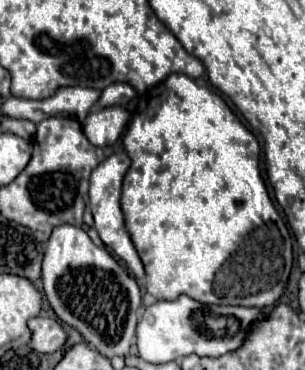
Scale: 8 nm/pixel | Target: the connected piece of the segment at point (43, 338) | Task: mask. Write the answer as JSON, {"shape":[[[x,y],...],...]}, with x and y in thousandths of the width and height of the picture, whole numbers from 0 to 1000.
{"shape":[[[115,857],[95,868],[95,889],[108,895],[95,932],[128,954],[180,954],[220,922],[207,873],[174,857]]]}

